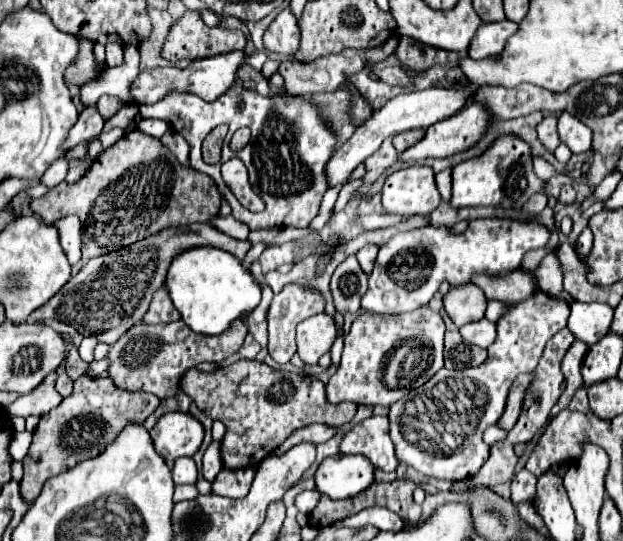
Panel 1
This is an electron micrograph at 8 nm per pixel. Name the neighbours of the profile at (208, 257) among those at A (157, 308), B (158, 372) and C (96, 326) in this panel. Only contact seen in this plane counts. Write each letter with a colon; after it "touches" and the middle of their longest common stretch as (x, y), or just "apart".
A: touches (172, 301)
B: touches (207, 334)
C: touches (198, 247)

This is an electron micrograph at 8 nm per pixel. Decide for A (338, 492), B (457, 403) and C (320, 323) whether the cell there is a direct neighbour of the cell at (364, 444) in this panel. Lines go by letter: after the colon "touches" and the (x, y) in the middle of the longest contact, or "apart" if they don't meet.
A: touches (361, 455)
B: touches (391, 440)
C: apart

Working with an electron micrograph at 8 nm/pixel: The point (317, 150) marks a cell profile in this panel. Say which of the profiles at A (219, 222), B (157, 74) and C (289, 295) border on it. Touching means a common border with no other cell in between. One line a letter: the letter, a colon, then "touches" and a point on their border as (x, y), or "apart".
A: touches (240, 221)
B: touches (191, 93)
C: apart

